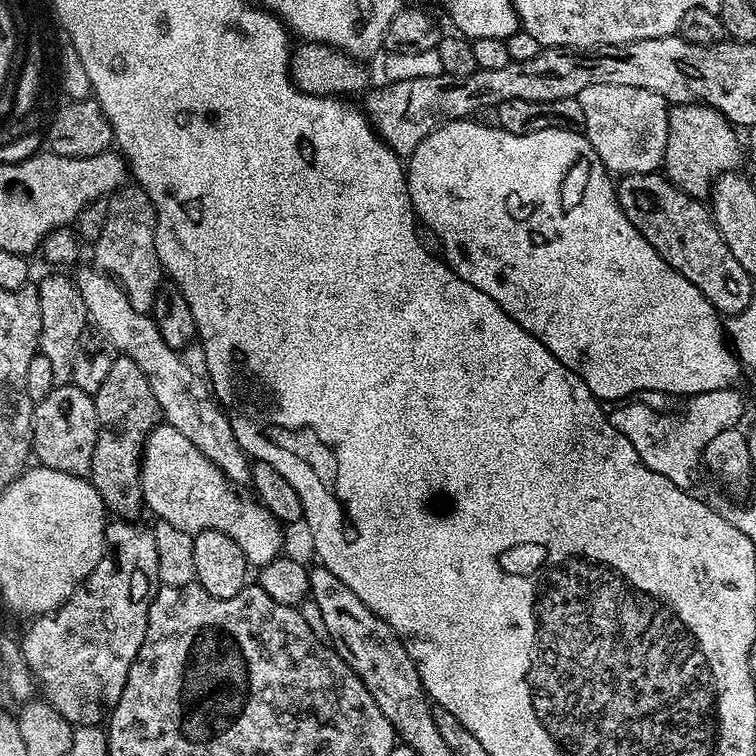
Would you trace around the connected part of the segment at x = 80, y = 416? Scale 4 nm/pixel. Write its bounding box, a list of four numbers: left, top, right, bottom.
[32,383,100,478]

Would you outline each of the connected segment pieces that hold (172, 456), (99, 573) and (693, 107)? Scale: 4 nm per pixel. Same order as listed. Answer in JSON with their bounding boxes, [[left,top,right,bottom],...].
[[140,422,285,570],[19,518,161,726],[662,104,742,198]]

